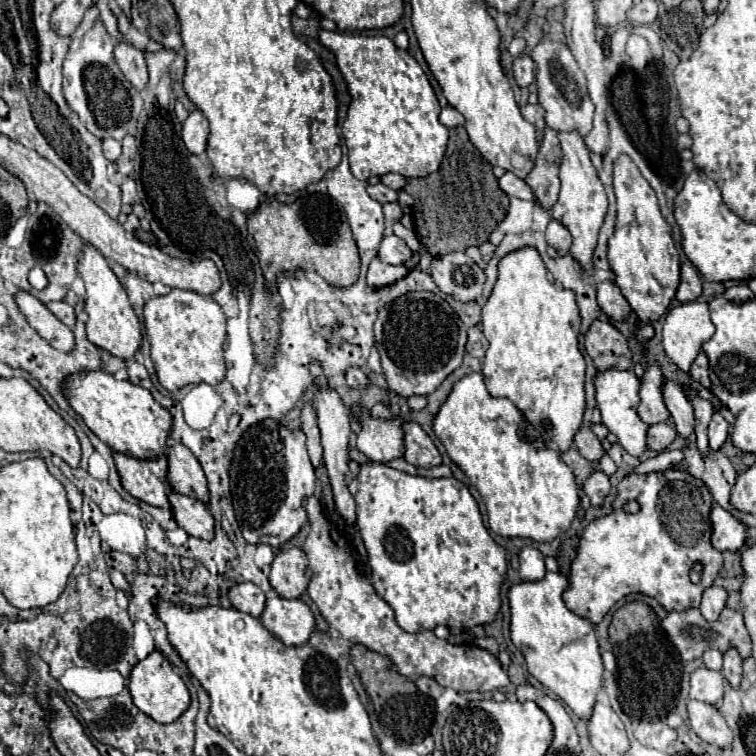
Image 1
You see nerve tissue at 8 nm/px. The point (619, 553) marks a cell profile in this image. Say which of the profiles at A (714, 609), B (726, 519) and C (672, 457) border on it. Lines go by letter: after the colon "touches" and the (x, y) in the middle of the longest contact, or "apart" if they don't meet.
A: touches (702, 594)
B: touches (712, 530)
C: touches (654, 471)

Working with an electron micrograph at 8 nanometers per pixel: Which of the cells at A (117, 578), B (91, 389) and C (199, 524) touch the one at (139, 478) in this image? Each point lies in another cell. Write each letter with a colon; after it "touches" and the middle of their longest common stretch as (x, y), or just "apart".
A: apart
B: touches (137, 458)
C: touches (169, 500)

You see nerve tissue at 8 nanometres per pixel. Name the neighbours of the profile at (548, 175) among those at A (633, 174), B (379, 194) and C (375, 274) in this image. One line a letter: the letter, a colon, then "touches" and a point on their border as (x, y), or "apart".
A: apart
B: apart
C: apart

